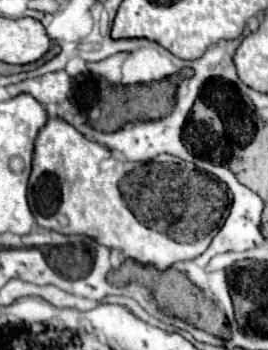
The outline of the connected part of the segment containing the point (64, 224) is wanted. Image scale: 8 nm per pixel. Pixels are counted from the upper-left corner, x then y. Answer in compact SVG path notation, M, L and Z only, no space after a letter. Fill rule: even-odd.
M49 119L35 139L33 171L29 179L29 205L37 223L65 235L89 235L101 245L119 249L125 257L159 269L167 269L175 261L195 259L201 255L209 245L209 237L201 245L177 243L167 235L145 227L129 211L121 197L119 181L127 171L131 171L131 167L131 163L119 161L105 145L87 139L65 119Z

